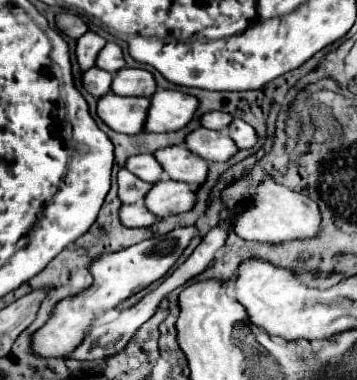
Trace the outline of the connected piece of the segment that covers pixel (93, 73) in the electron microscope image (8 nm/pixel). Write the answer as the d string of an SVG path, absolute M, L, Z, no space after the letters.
M89 68L87 72L83 72L83 88L95 98L103 98L111 92L111 80L113 76L109 72L103 72L101 68Z

